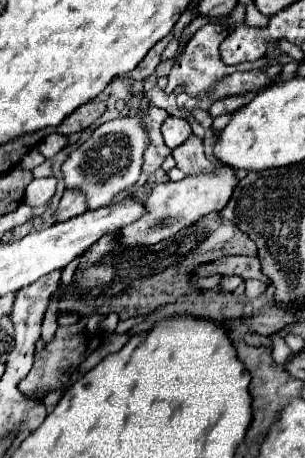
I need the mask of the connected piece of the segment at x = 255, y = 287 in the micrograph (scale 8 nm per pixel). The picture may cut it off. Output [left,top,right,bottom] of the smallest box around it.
[245,281,267,299]

